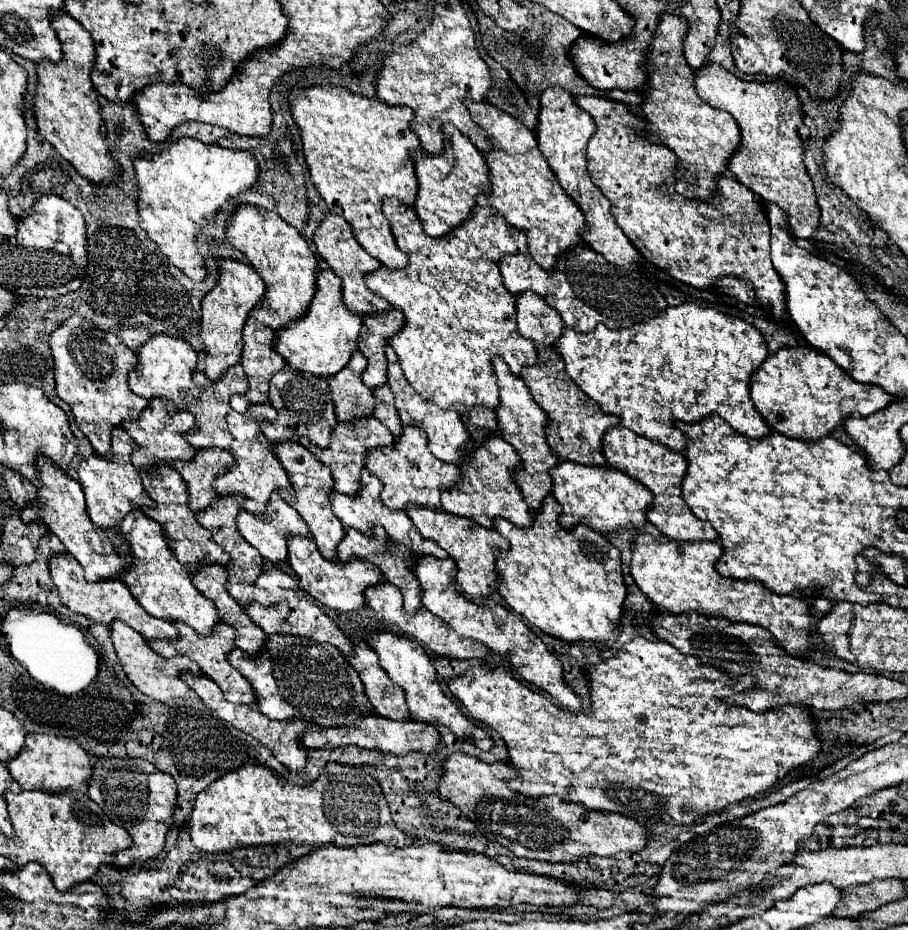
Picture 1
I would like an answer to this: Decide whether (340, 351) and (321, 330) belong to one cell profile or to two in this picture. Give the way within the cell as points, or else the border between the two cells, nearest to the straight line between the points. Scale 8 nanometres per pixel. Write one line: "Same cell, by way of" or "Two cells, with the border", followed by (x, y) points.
Same cell, by way of (330, 344)

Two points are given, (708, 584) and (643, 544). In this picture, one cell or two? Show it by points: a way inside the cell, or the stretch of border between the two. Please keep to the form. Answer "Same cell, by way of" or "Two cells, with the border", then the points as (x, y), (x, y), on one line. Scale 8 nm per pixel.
Same cell, by way of (705, 581), (665, 572)

